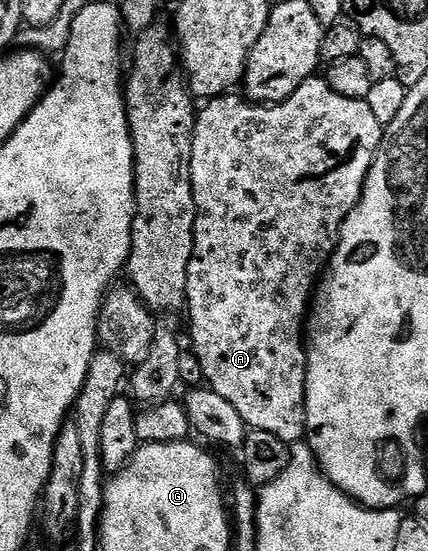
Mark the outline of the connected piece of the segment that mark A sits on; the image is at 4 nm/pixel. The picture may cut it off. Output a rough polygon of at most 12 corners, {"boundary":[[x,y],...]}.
{"boundary":[[307,78],[193,123],[191,352],[306,440],[303,330],[383,127]]}

